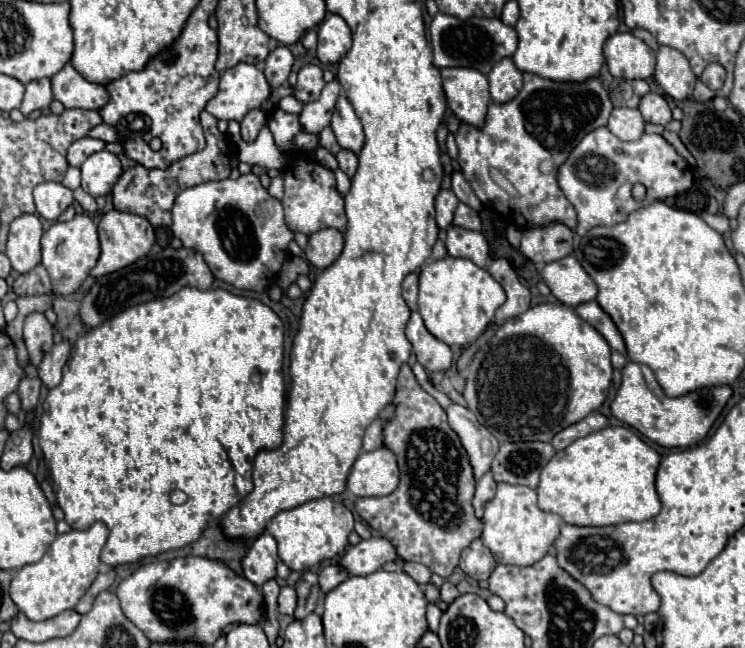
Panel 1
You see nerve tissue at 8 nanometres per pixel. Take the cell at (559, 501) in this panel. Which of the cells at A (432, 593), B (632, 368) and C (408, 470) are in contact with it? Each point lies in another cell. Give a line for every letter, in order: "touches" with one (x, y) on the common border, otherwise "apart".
A: apart
B: touches (633, 430)
C: apart

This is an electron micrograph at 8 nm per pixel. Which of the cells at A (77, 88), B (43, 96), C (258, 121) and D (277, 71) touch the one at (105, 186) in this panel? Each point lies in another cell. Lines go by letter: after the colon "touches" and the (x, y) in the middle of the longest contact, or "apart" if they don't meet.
A: apart
B: apart
C: apart
D: apart

